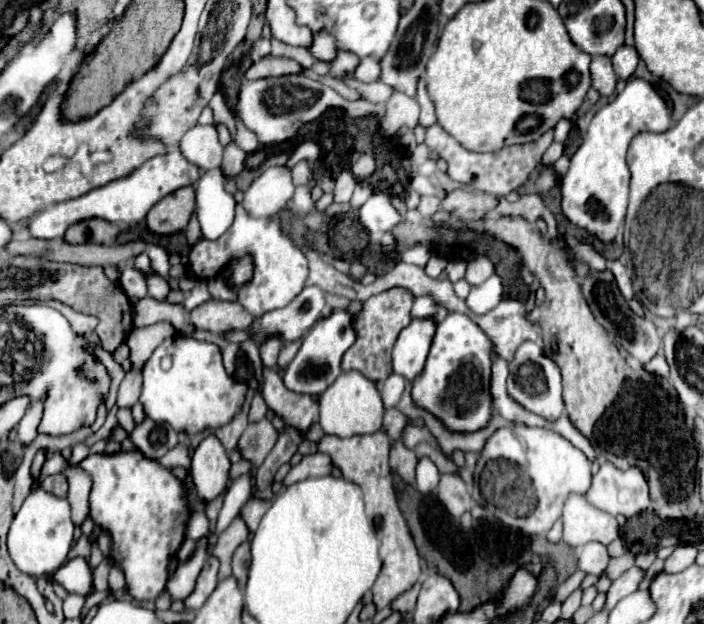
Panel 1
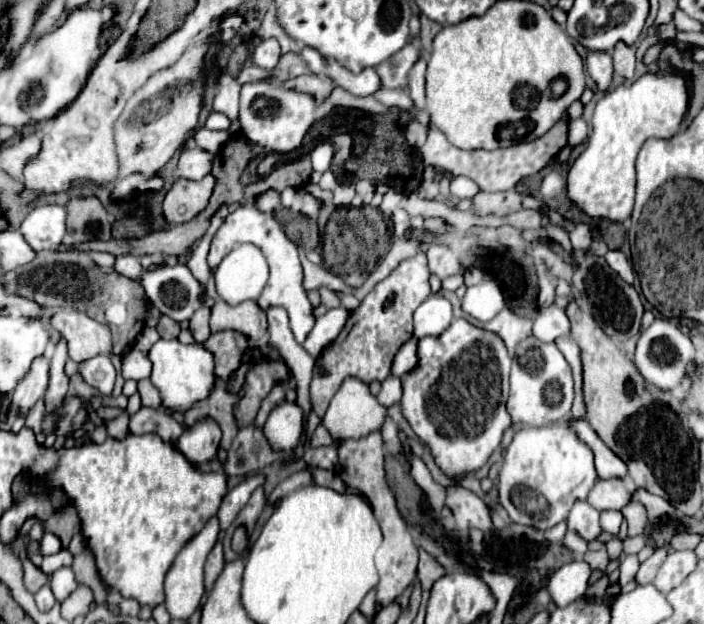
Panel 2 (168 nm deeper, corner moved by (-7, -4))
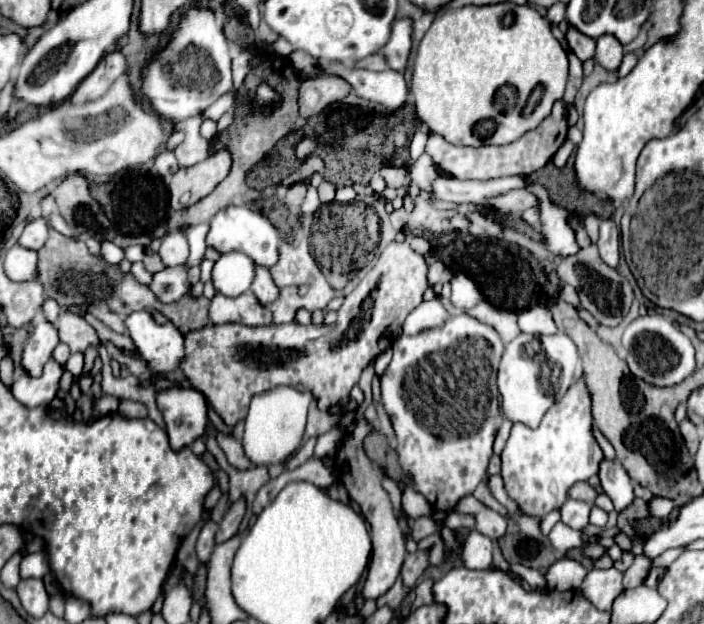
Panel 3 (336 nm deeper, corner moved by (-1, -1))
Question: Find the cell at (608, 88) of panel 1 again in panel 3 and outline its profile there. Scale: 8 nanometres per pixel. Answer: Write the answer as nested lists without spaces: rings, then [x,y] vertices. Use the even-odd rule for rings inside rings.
[[[567,26],[567,32],[565,32],[565,38],[567,38],[567,44],[571,46],[571,50],[575,52],[575,56],[585,62],[587,58],[595,56],[595,40],[581,34],[575,26]]]

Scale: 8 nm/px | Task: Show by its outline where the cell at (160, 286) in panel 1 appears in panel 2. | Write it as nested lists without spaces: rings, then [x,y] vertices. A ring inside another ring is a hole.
[[[117,257],[115,271],[127,279],[133,279],[133,281],[141,281],[141,277],[145,273],[145,269],[141,267],[137,257]]]

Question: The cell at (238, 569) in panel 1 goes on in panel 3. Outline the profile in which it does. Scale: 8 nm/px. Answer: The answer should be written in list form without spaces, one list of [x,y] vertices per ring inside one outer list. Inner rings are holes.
[[[239,498],[239,500],[235,500],[235,502],[227,508],[227,514],[223,516],[223,520],[221,520],[221,524],[219,524],[215,542],[221,544],[221,542],[229,540],[233,534],[237,534],[237,528],[239,528],[239,524],[241,524],[243,516],[245,516],[245,498]]]

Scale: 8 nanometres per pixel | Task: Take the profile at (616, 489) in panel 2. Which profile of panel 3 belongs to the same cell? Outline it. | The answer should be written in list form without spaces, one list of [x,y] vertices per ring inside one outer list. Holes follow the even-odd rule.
[[[577,482],[569,488],[569,498],[575,498],[575,500],[585,500],[585,502],[593,502],[595,496],[597,496],[597,490],[593,490],[589,486],[589,482]]]

